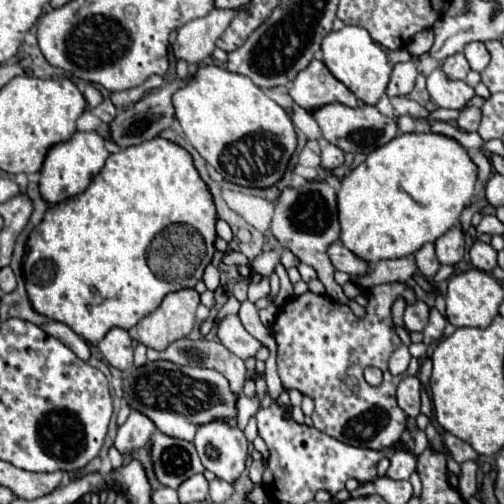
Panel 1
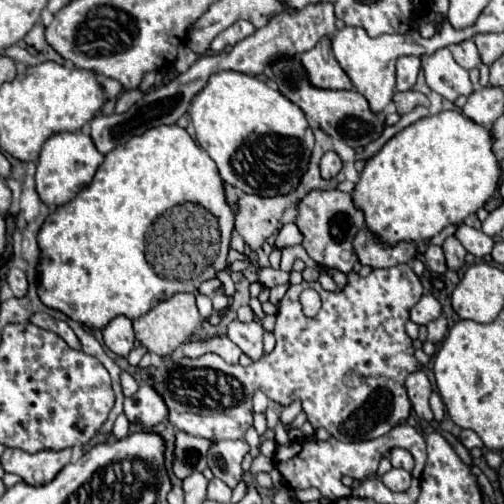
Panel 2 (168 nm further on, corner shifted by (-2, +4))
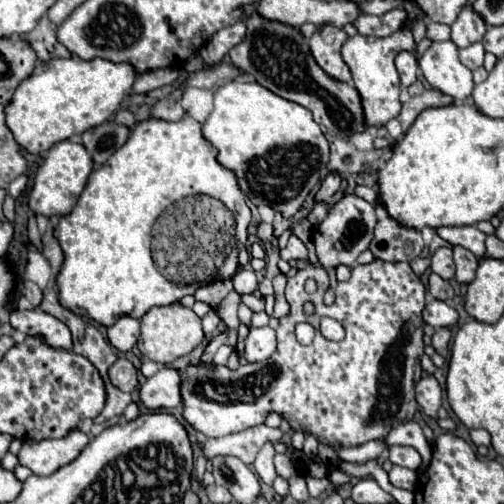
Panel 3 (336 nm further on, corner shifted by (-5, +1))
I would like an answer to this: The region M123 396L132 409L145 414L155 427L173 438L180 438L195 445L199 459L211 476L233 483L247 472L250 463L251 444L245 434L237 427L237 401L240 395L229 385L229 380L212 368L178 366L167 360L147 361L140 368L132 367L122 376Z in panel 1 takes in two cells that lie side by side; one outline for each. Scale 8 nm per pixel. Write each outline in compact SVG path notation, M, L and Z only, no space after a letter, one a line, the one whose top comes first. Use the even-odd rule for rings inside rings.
M167 360L147 361L140 368L124 371L122 382L126 403L149 417L167 436L192 442L199 427L214 420L237 427L240 395L231 389L223 374L212 368L178 366Z
M214 420L199 427L192 443L211 476L233 483L247 472L252 448L240 428Z

